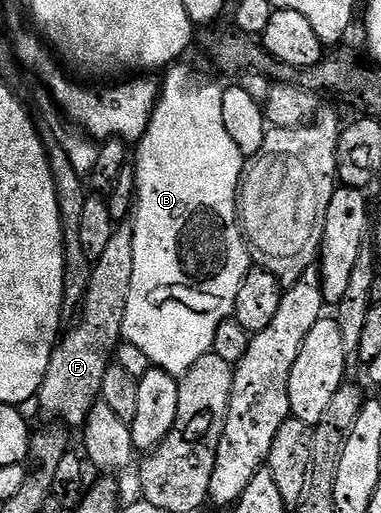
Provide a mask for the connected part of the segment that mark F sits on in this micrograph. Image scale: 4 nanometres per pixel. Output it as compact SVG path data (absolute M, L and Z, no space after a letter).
M122 223L115 228L108 247L100 255L98 261L92 265L92 279L88 283L88 291L82 300L82 307L77 314L74 326L65 330L59 344L55 345L54 353L48 363L48 371L38 388L36 405L42 408L46 417L54 417L55 422L64 422L67 426L85 426L86 414L99 400L102 392L102 380L108 367L115 360L115 353L123 340L122 328L126 322L126 308L128 307L128 291L132 287L132 267L134 266L134 227L130 223Z

